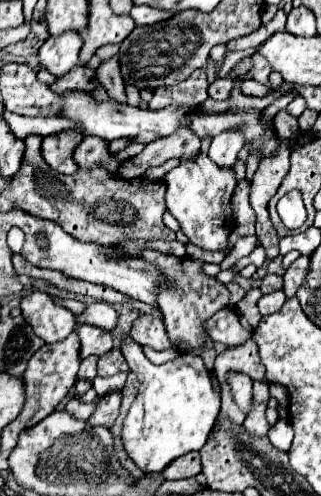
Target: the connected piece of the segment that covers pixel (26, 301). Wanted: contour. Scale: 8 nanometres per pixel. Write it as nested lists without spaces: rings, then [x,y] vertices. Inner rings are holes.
[[[31,292],[21,300],[21,316],[33,328],[33,332],[45,340],[45,344],[59,342],[75,330],[73,312],[57,306],[51,296],[43,292]]]

